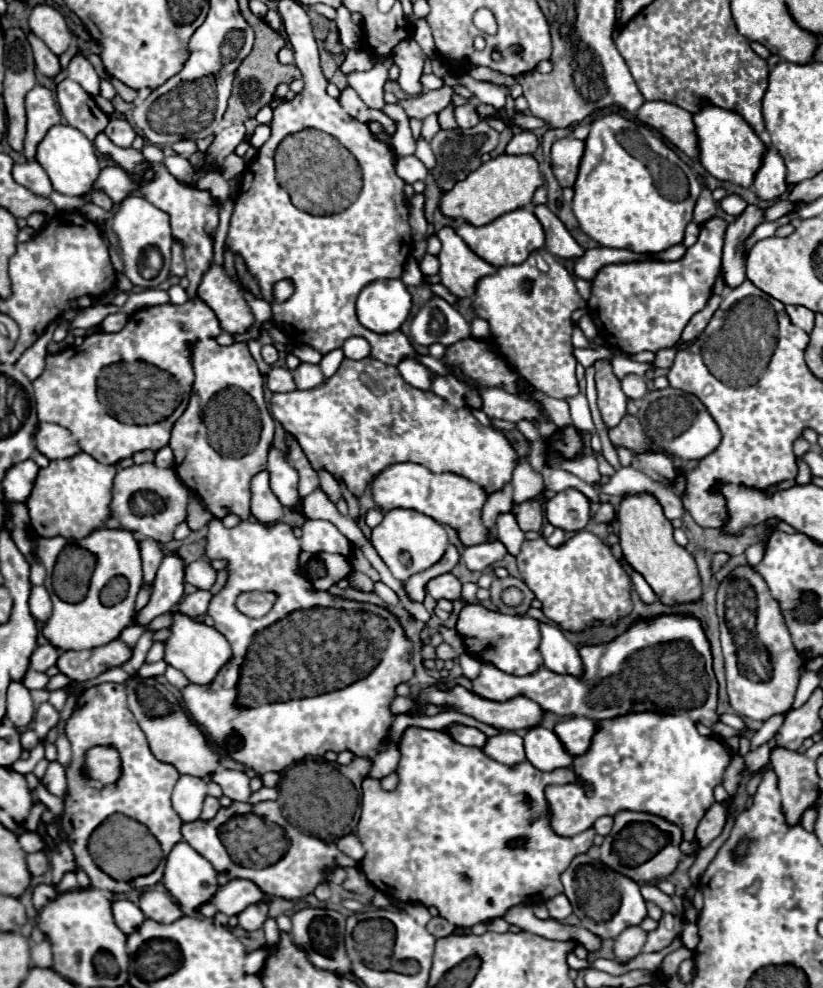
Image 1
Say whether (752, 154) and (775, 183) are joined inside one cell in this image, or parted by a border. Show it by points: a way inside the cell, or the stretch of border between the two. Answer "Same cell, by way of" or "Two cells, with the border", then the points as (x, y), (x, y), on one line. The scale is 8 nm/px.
Two cells, with the border (752, 187), (755, 174), (758, 173), (759, 168), (761, 168), (762, 166), (763, 154), (766, 154), (766, 142)

